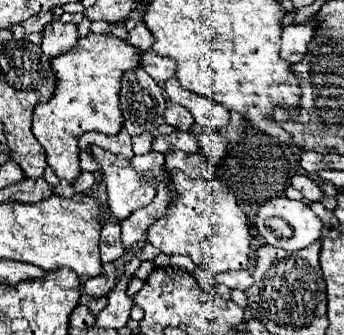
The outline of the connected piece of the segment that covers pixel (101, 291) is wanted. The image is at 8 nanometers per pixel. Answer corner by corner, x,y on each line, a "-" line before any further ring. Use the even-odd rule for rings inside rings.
104,263
104,273
102,275
96,275
96,277
90,277
84,281
82,289
92,295
92,297
106,297
114,285
118,283
118,271
116,271
116,265
114,263

